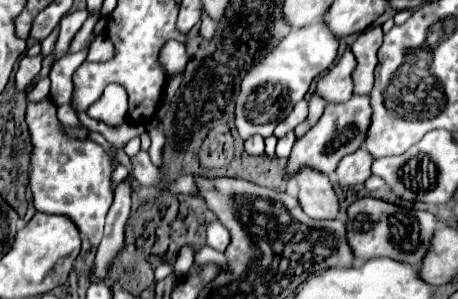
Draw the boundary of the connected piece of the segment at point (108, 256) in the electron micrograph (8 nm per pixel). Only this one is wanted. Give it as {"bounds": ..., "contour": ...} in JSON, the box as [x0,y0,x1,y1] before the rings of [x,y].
{"bounds":[92,178,134,282],"contour":[[[130,178],[122,180],[116,186],[116,194],[114,194],[114,202],[110,206],[110,212],[106,216],[106,226],[104,226],[104,238],[98,246],[96,252],[96,260],[94,260],[94,274],[92,274],[92,282],[104,280],[110,264],[114,260],[114,256],[120,252],[122,242],[124,242],[124,224],[128,220],[130,214],[130,200],[132,200],[132,192],[134,192],[134,184]]]}

